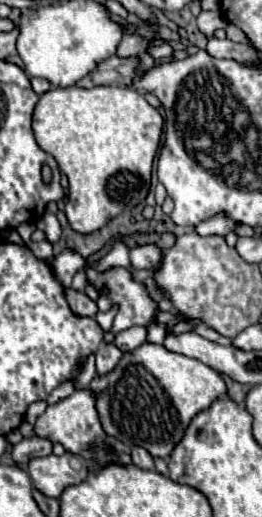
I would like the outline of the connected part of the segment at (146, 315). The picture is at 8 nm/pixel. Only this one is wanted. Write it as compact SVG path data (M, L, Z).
M113 267L105 273L97 273L95 269L85 269L85 271L87 279L95 283L97 289L103 289L103 285L109 289L109 297L101 293L97 307L101 311L109 311L113 305L119 305L119 313L115 317L111 333L105 335L107 343L113 341L113 335L117 331L129 329L133 325L149 325L153 321L157 305L149 299L143 285L131 279L129 269Z

